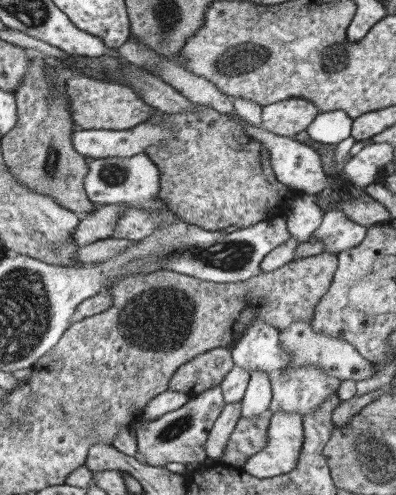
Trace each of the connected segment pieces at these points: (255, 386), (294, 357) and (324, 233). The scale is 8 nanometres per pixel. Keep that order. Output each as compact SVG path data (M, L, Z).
M250 370L249 380L242 396L239 418L255 420L268 408L272 392L270 389L269 374L263 371Z
M299 319L292 322L288 327L281 329L278 332L278 339L280 346L282 346L283 350L286 350L290 359L277 372L283 371L283 369L300 368L304 364L312 364L312 366L318 366L321 371L329 376L334 376L341 381L354 380L355 382L370 377L374 373L371 363L364 359L352 344L342 338L333 338L322 332L314 331L306 320Z
M326 215L308 242L322 242L324 252L321 253L336 255L342 250L357 246L359 241L364 239L366 232L366 226L351 222L343 215Z

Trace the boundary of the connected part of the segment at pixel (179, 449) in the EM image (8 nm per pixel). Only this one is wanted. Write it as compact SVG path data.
M220 385L205 387L188 397L187 402L153 421L137 420L135 427L135 459L153 467L164 467L167 463L195 464L206 459L203 445L217 415L224 407Z

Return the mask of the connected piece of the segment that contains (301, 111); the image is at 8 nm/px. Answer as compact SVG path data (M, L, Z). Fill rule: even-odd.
M287 97L280 101L262 106L261 126L273 134L291 137L317 116L318 108L311 102L299 97Z

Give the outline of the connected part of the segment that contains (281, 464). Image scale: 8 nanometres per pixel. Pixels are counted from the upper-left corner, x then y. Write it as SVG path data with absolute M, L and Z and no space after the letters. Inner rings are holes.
M285 411L272 413L265 430L267 445L245 459L241 470L255 478L271 478L293 470L304 438L299 416Z

